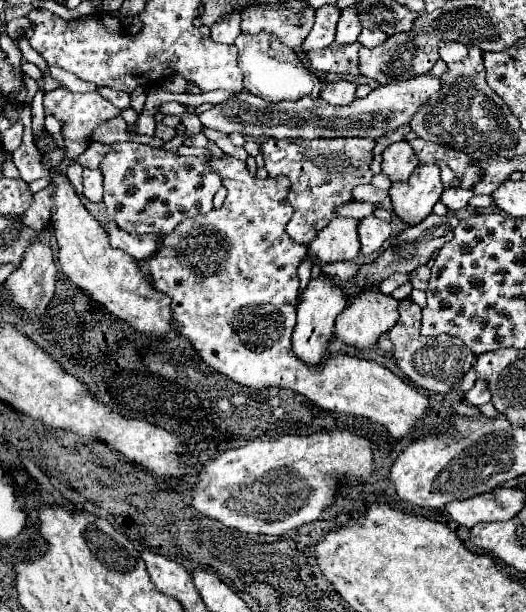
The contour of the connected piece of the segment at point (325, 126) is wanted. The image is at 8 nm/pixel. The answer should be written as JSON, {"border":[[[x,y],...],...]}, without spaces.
{"border":[[[422,74],[410,80],[390,80],[386,84],[376,86],[366,98],[356,98],[354,102],[350,102],[348,106],[330,106],[328,102],[324,102],[322,98],[312,100],[312,98],[302,98],[296,102],[264,102],[262,98],[242,90],[240,94],[228,98],[222,104],[214,104],[210,110],[202,112],[198,118],[206,128],[224,132],[224,134],[232,134],[232,132],[240,132],[240,134],[248,134],[248,136],[268,136],[268,138],[338,138],[338,136],[360,136],[360,138],[380,138],[396,128],[400,128],[402,124],[408,124],[412,120],[412,116],[418,112],[418,108],[422,108],[422,104],[426,104],[426,100],[436,94],[442,88],[442,78],[432,76],[432,74]]]}

